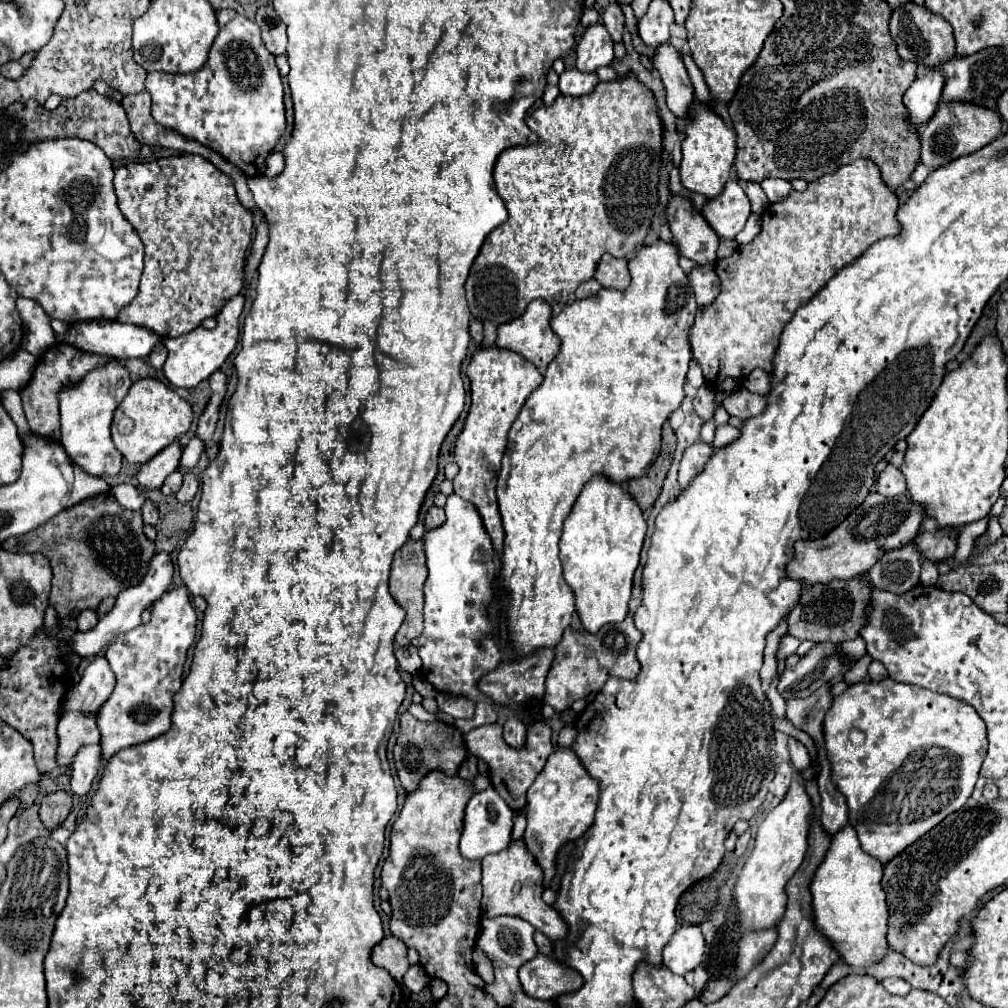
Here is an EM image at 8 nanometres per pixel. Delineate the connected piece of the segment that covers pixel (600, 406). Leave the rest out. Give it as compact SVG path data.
M657 240L651 246L643 246L637 252L637 256L629 260L629 272L631 272L631 284L629 284L627 290L619 292L619 290L601 288L601 292L597 296L591 296L591 298L585 298L585 300L575 300L573 304L567 304L557 316L551 318L551 330L561 340L559 354L547 366L543 382L535 388L533 394L529 394L525 406L521 408L517 420L511 424L511 430L509 430L509 442L507 442L507 450L503 454L501 472L499 472L499 478L497 478L497 500L499 500L499 512L501 512L503 528L505 528L503 554L501 554L501 572L499 572L499 578L497 578L499 590L495 594L495 602L491 602L487 606L487 610L495 612L495 620L497 622L505 622L507 624L507 640L509 640L509 646L511 646L511 650L513 650L517 660L521 660L523 656L535 654L537 650L543 650L543 648L555 648L561 642L563 630L571 624L571 616L575 612L575 600L573 600L571 588L563 580L563 568L561 568L561 560L559 560L559 538L561 538L563 522L569 516L579 492L583 490L583 486L593 476L605 476L613 484L623 484L627 480L643 476L647 472L649 464L659 454L663 422L671 416L673 410L677 410L681 406L681 402L685 398L683 382L685 382L685 374L689 370L689 360L693 356L691 354L691 344L689 344L689 328L691 328L691 324L695 320L695 312L697 312L699 306L695 302L693 288L691 288L685 272L679 266L679 254L677 254L673 244Z

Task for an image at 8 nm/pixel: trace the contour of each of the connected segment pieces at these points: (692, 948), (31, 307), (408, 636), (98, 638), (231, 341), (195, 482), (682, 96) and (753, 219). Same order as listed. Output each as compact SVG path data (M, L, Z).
M681 926L663 948L663 966L673 974L683 976L695 970L705 956L705 938L699 926Z
M23 296L17 298L17 312L25 324L25 338L21 342L21 348L31 352L33 356L41 356L49 346L55 344L49 316L35 300L27 300Z
M407 540L393 558L391 564L391 596L395 602L407 612L399 632L395 634L395 642L401 646L411 644L413 638L417 638L423 632L423 582L427 580L427 566L425 566L425 552L423 552L423 542Z
M159 552L159 554L155 554L151 558L149 570L147 570L145 578L137 586L125 588L123 592L119 592L115 608L105 618L101 618L95 628L91 628L89 632L75 632L73 634L73 642L71 642L73 650L81 658L91 658L97 652L101 652L113 638L117 638L119 634L129 632L131 628L139 626L141 624L141 612L147 610L155 600L159 600L159 596L163 596L171 588L171 582L173 582L173 562L171 562L171 556L169 556L169 552Z
M243 294L233 296L227 300L225 308L217 314L217 328L205 330L203 326L195 328L193 332L187 332L185 336L177 338L163 338L167 348L167 360L163 364L163 376L175 386L175 388L195 388L203 380L207 380L215 370L221 368L221 364L227 360L227 356L235 350L237 334L239 334L239 314L243 310Z
M185 472L183 474L183 486L179 488L179 492L177 492L175 498L179 502L191 502L193 496L197 494L197 490L199 490L199 478L193 472Z
M661 44L659 48L655 48L653 66L659 70L661 80L665 84L669 110L679 120L687 120L689 110L695 102L695 92L693 92L693 84L687 76L687 68L683 66L677 52L679 50L673 48L671 44Z
M751 214L749 220L747 220L747 224L745 224L745 228L737 234L735 240L739 244L749 244L759 234L759 230L761 230L761 218L757 214Z

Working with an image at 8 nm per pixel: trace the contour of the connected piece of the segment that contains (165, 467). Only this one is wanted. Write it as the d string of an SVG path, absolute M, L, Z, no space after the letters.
M173 442L169 448L163 448L157 456L153 456L147 464L141 466L137 480L143 488L161 488L165 478L179 468L183 448L179 442Z

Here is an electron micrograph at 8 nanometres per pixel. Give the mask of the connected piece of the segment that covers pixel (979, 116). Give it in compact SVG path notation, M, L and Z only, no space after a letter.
M939 102L937 112L929 118L929 124L921 126L921 162L929 168L939 168L959 156L977 152L997 138L1001 130L1001 118L995 110L977 108L975 104L945 104Z

